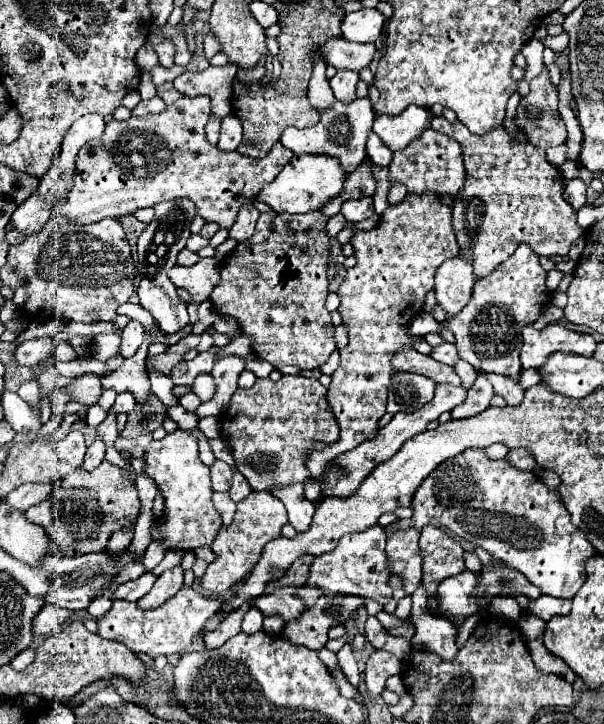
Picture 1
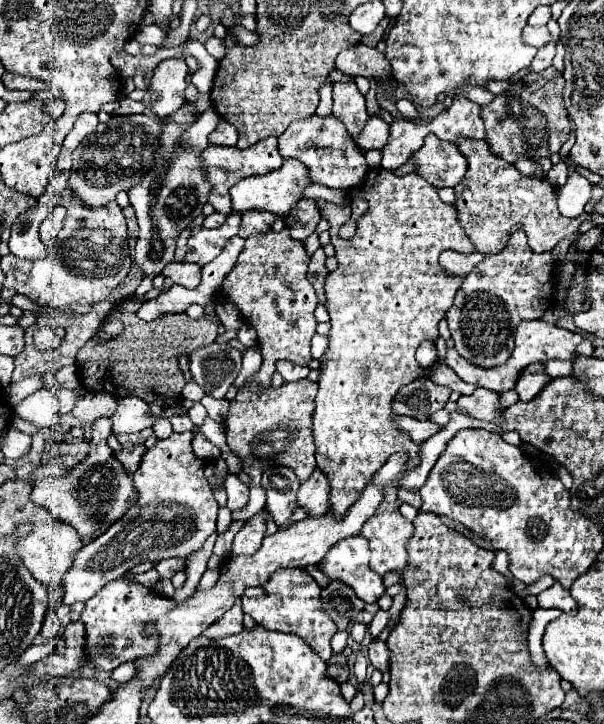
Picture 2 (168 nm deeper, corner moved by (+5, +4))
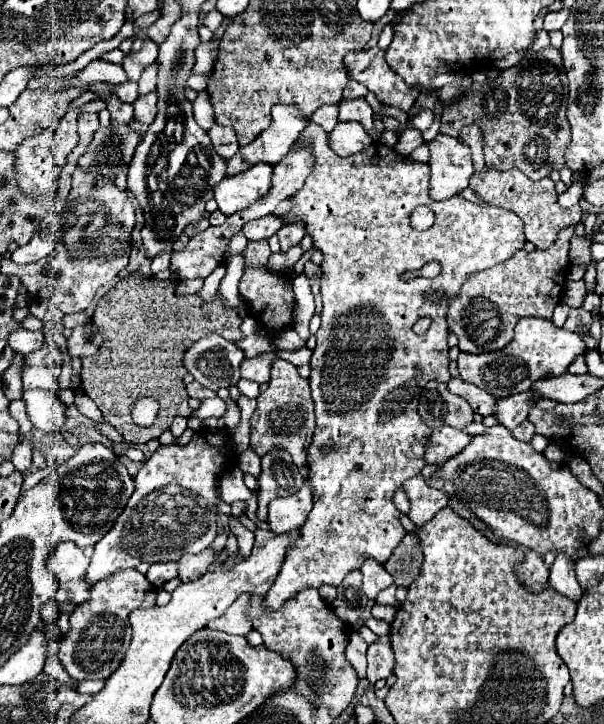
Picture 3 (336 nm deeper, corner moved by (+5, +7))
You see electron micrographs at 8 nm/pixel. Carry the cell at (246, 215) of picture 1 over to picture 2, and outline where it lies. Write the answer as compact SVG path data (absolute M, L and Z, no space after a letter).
M248 210L248 214L242 214L238 236L248 238L254 232L268 232L272 222L274 222L274 214L268 214L264 210Z

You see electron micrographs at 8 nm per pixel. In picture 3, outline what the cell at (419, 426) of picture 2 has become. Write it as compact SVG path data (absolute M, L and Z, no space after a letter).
M442 427L442 429L436 429L432 433L434 437L430 439L432 443L428 445L428 451L426 451L426 461L428 463L446 463L452 455L458 455L458 451L462 451L472 435L460 431L460 429L452 429L452 427Z

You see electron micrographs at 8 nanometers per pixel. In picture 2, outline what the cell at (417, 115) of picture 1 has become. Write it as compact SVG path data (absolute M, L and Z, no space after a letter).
M370 116L362 134L356 138L356 144L366 152L372 148L382 150L390 138L390 126L380 116Z

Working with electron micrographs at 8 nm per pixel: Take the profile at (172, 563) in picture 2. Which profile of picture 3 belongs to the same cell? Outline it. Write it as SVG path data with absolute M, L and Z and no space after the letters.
M218 533L218 537L214 539L212 547L208 547L208 551L202 551L200 555L184 555L178 565L180 565L180 581L194 581L198 577L202 577L208 567L214 563L216 553L220 553L226 545L226 533Z

